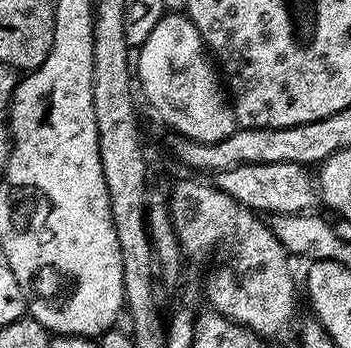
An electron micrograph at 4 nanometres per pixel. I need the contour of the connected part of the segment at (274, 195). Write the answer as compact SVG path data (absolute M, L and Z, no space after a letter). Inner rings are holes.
M294 163L243 165L231 173L219 174L218 188L233 197L239 205L267 215L310 213L321 204L318 181L313 170L309 166Z

